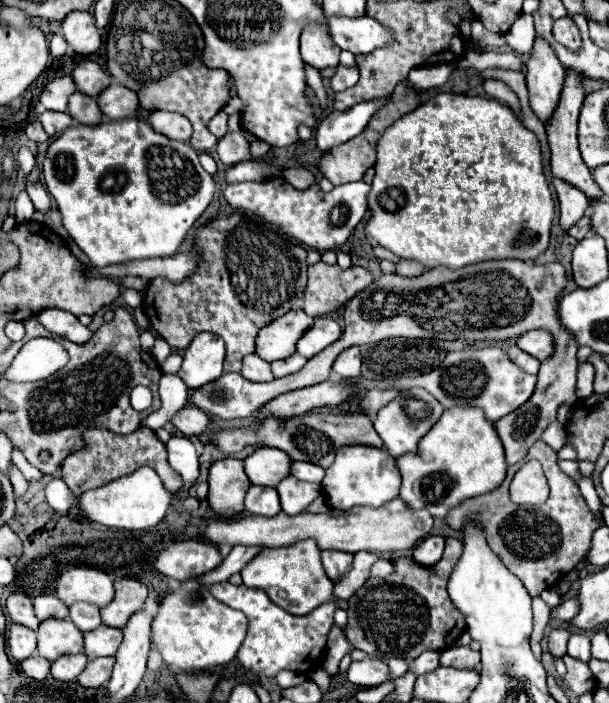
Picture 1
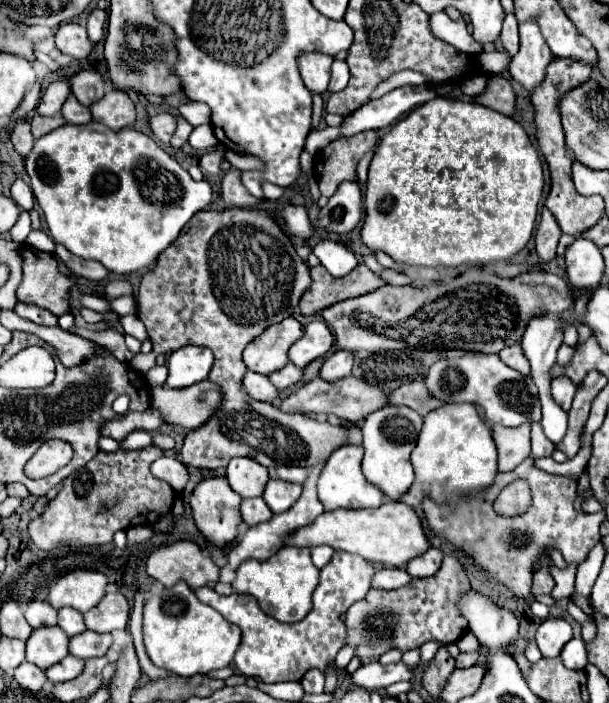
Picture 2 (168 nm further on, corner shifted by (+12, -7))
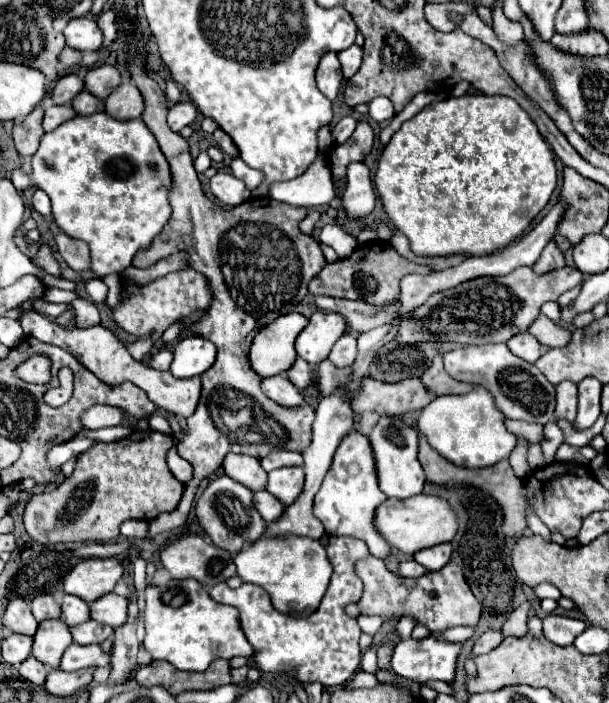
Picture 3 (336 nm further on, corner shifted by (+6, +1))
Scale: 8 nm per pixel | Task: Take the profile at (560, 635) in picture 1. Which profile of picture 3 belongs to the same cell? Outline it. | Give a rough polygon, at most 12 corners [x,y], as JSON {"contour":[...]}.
{"contour":[[544,616],[544,636],[556,646],[570,646],[586,628],[568,616]]}

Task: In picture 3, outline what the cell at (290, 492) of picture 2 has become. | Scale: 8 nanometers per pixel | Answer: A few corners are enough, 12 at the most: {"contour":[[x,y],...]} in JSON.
{"contour":[[302,468],[268,474],[266,490],[292,504],[304,488]]}

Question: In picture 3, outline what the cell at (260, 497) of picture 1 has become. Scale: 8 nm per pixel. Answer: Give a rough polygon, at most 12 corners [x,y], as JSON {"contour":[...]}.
{"contour":[[268,490],[254,494],[254,508],[266,522],[282,514],[284,504]]}

